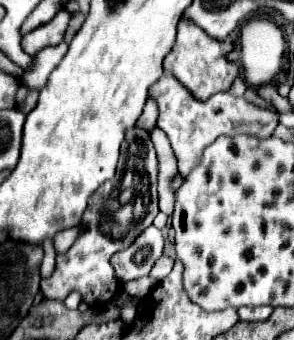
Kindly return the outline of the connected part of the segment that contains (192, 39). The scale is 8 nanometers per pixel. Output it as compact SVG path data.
M182 19L178 25L178 39L174 49L166 55L164 67L170 67L170 73L194 95L194 99L206 101L220 91L230 91L234 79L240 73L238 65L228 61L230 51L232 47L228 43L208 37L204 31L200 31L200 27Z

